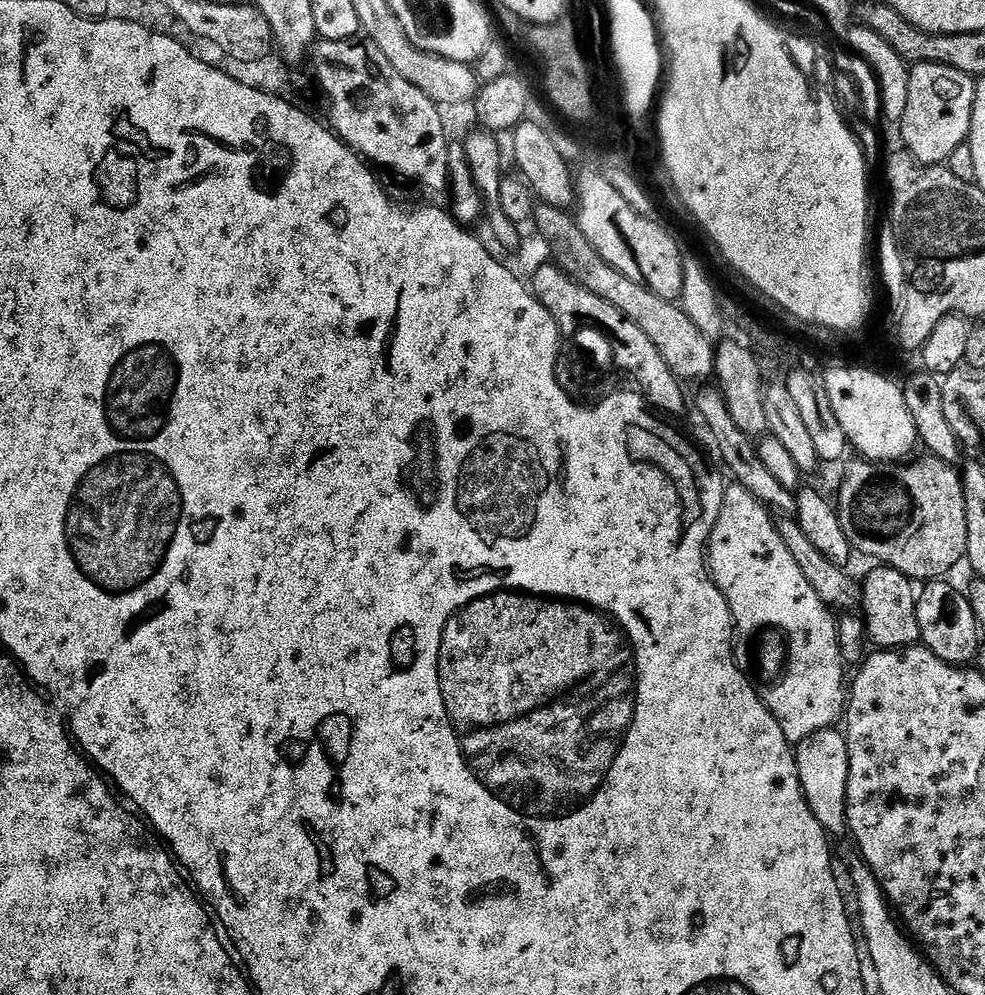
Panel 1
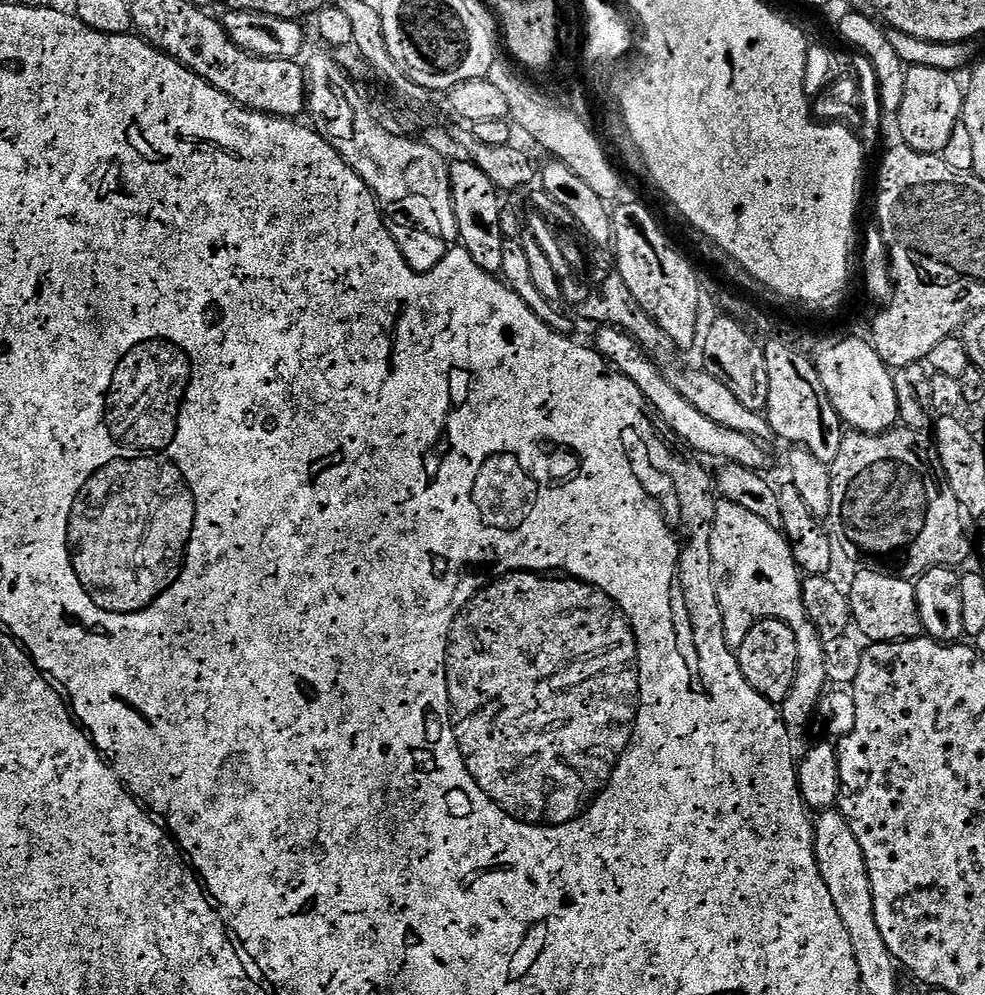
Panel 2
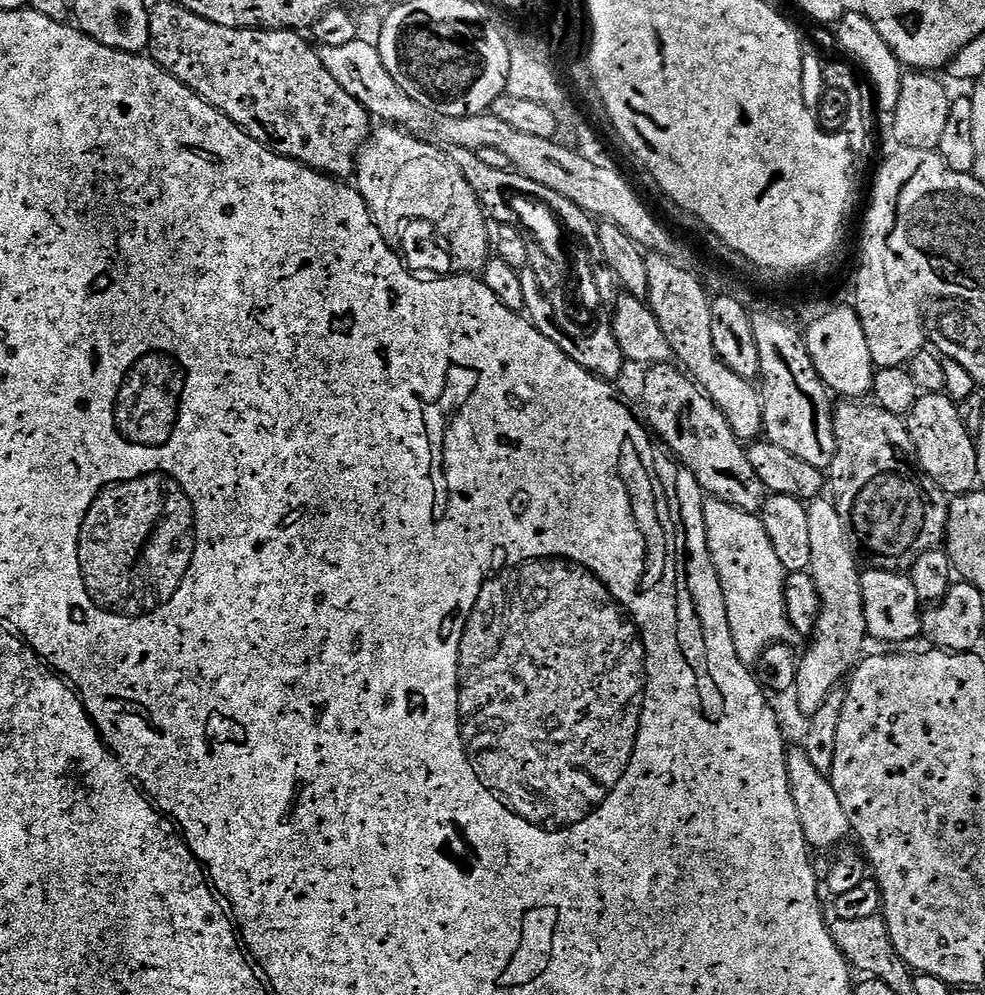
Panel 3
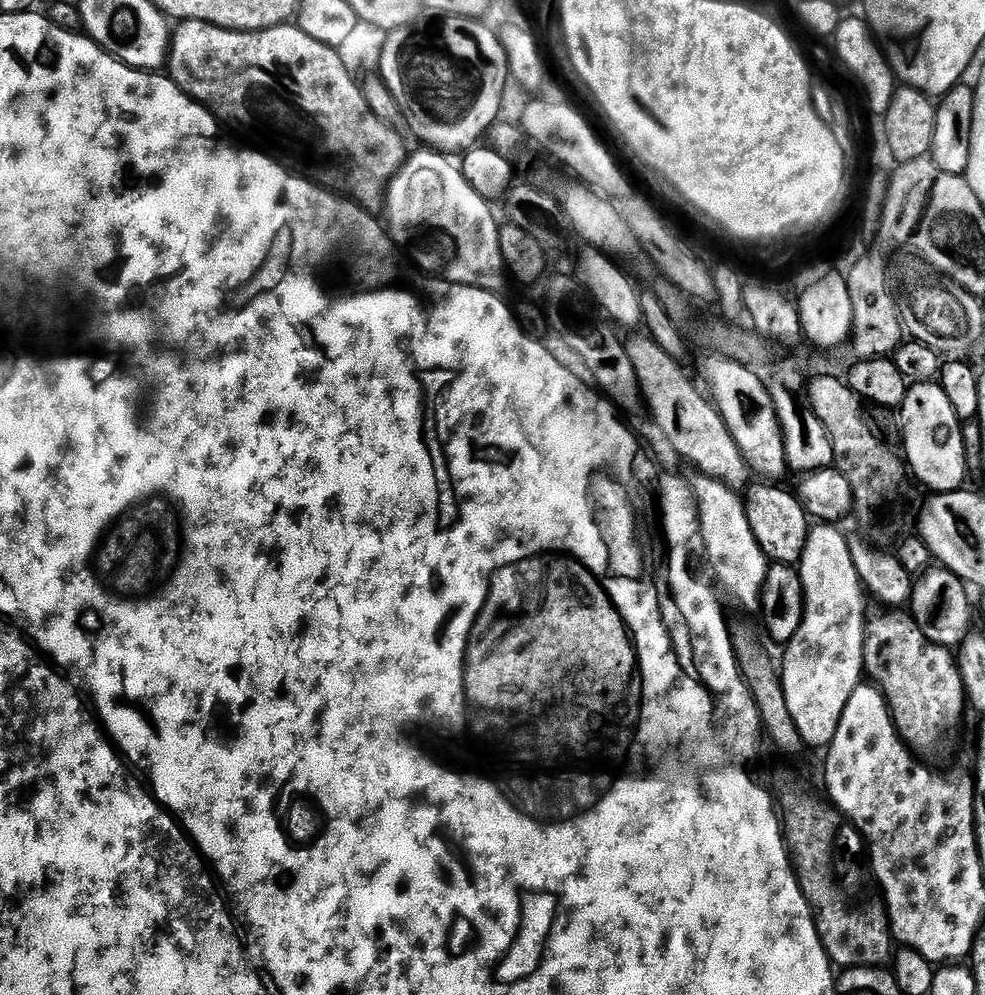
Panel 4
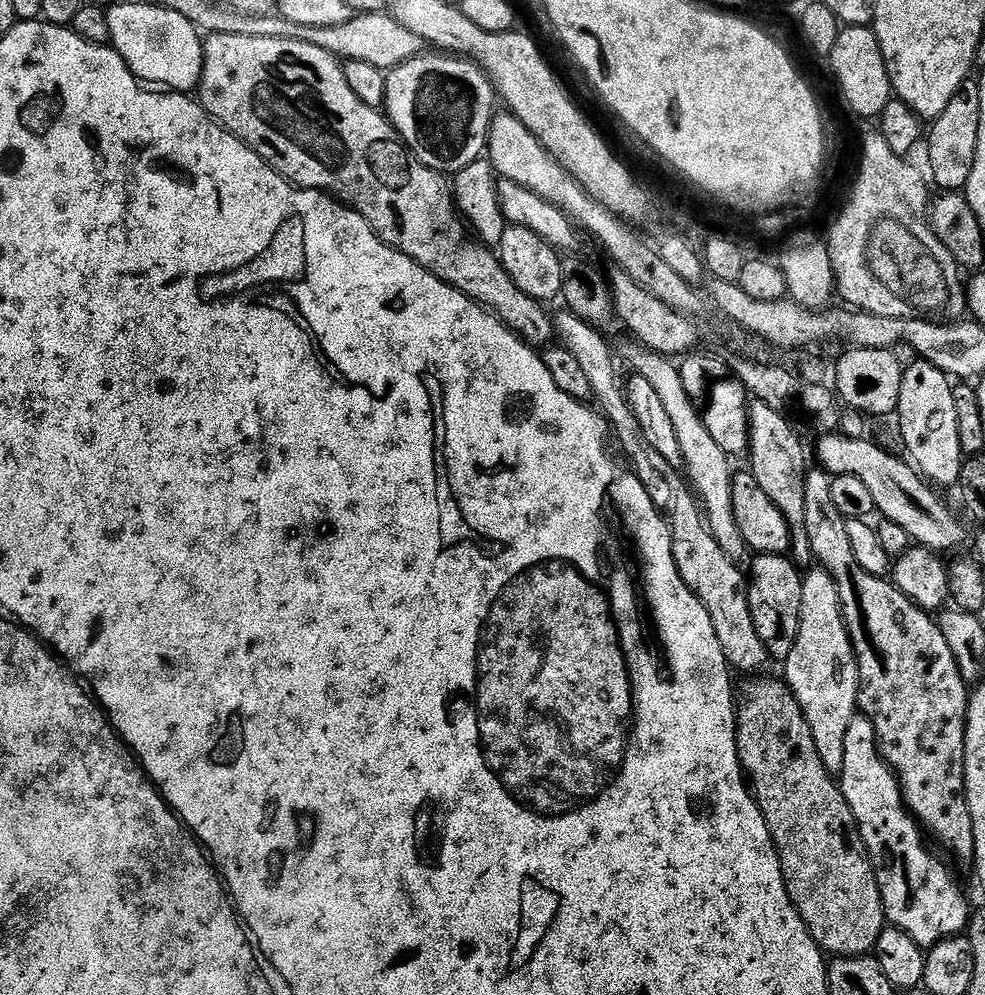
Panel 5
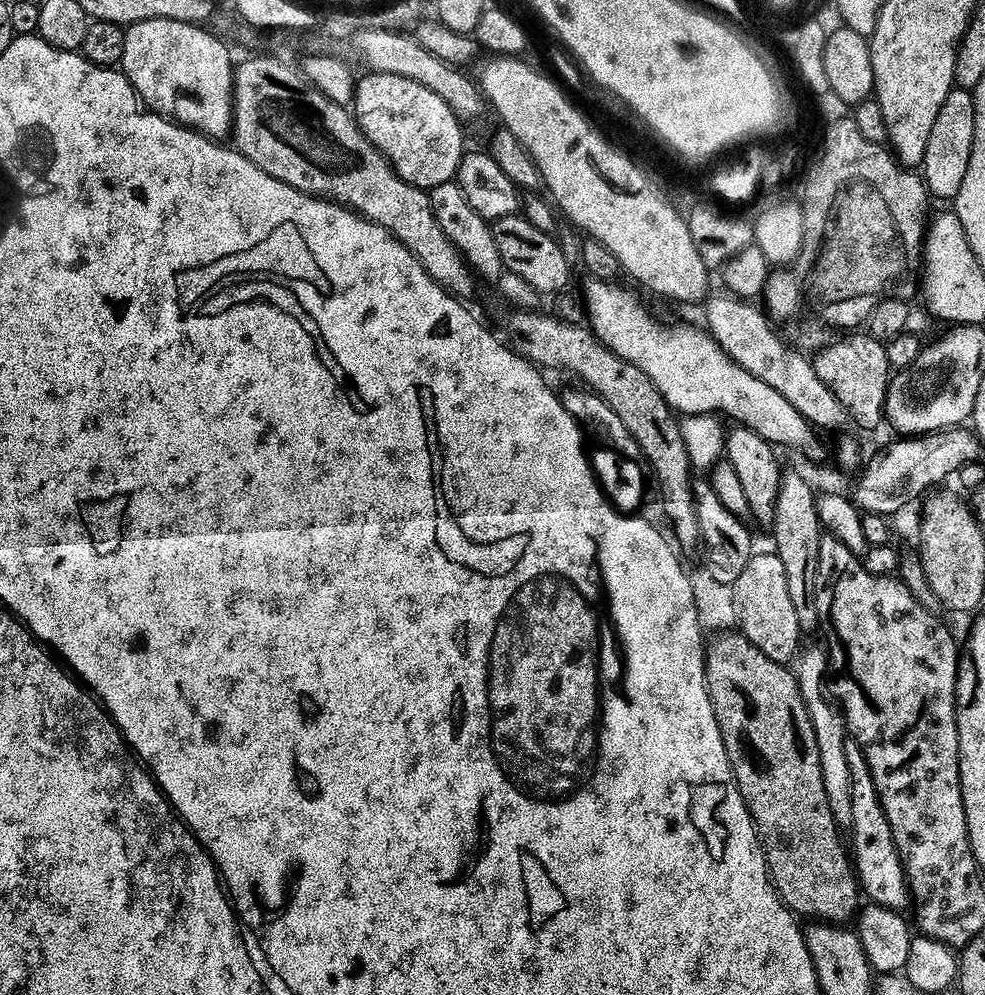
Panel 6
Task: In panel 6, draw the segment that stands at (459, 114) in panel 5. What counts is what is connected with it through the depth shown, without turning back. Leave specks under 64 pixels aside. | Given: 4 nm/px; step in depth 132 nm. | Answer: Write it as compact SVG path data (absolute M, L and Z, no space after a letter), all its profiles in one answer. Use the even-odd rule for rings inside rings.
M368 74L356 89L354 115L368 140L408 184L433 190L457 179L466 155L463 123L434 90L406 78Z

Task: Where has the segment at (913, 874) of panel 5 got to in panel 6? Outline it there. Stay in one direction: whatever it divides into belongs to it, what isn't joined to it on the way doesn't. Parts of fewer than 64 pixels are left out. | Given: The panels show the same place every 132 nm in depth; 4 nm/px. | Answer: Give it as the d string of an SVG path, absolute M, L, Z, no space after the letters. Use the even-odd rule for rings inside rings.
M849 743L846 750L846 758L850 762L850 774L852 775L852 801L854 802L854 818L851 829L856 832L856 852L854 848L854 867L858 873L860 886L865 897L868 896L873 905L883 908L891 908L895 912L903 913L904 907L910 902L910 885L908 874L904 870L904 861L900 859L900 852L896 848L896 839L892 833L892 827L884 813L884 805L879 792L876 791L876 783L872 777L872 771L868 769L868 760L864 757L864 749L859 744Z

